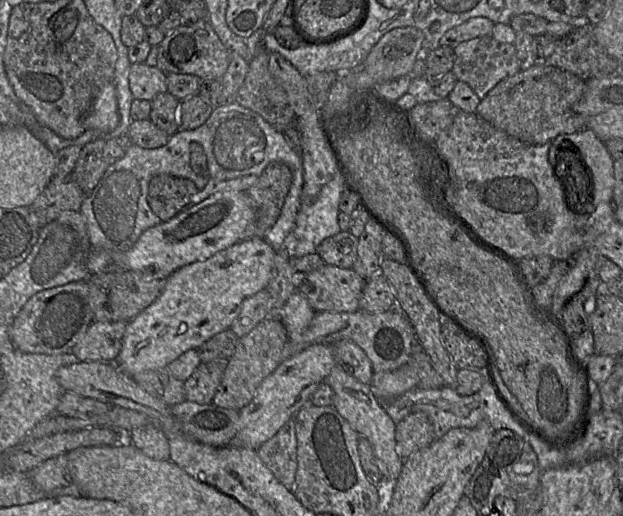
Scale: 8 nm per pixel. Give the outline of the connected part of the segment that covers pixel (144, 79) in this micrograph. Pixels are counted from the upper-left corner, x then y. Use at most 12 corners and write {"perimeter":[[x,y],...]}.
{"perimeter":[[145,63],[131,64],[134,99],[151,101],[167,92],[166,72]]}

